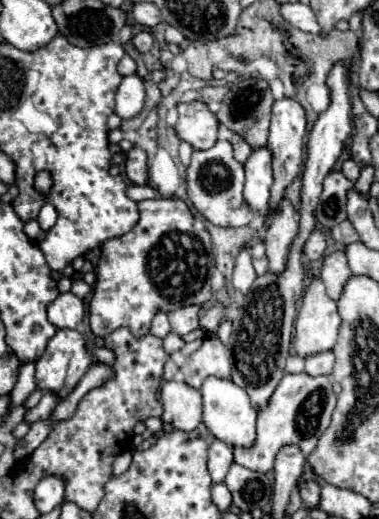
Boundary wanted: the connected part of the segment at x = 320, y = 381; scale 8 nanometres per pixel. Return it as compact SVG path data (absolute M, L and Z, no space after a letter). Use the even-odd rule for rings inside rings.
M307 372L299 374L285 374L269 406L259 412L257 416L257 440L251 448L235 448L235 462L257 472L269 472L273 468L275 454L281 446L297 444L305 456L313 452L317 440L327 430L331 412L335 408L335 394L333 382L329 376L311 376Z

